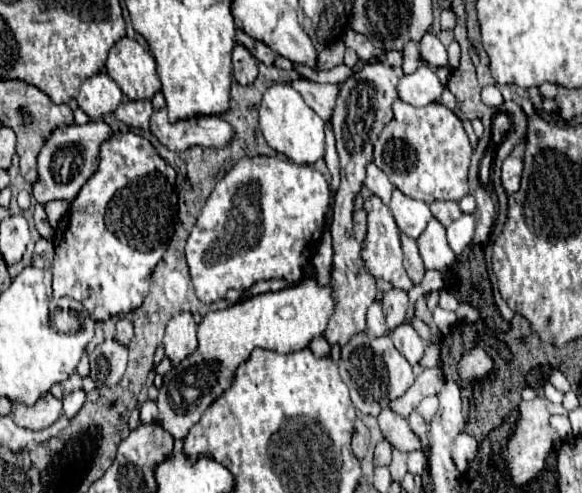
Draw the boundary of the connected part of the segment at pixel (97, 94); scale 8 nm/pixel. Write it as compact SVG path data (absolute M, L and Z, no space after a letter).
M99 72L83 82L77 102L79 102L79 108L91 120L97 120L103 114L115 112L117 106L121 104L121 96L123 94L115 84L115 80L107 72Z

